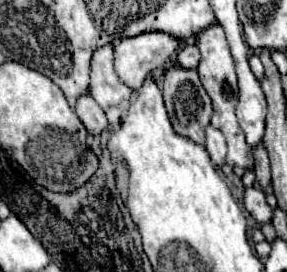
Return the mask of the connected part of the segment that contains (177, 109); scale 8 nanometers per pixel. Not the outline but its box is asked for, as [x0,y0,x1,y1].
[163,66,213,144]

